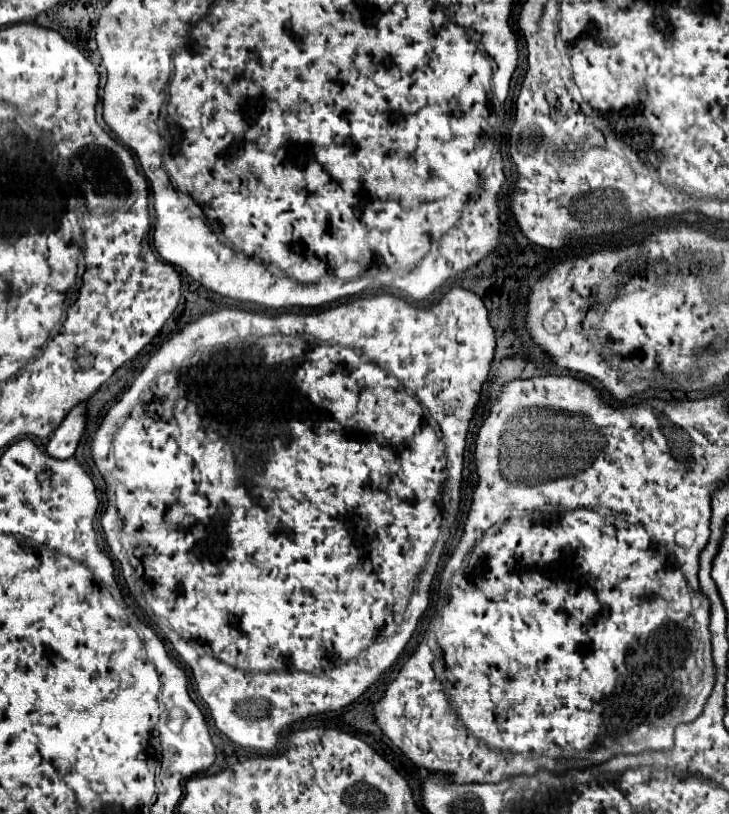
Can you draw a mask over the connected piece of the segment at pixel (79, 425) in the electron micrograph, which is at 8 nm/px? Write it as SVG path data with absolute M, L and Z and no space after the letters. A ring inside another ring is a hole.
M86 404L70 410L70 414L62 420L62 424L54 430L50 442L46 444L46 454L56 460L72 458L82 438L84 426L86 426Z

